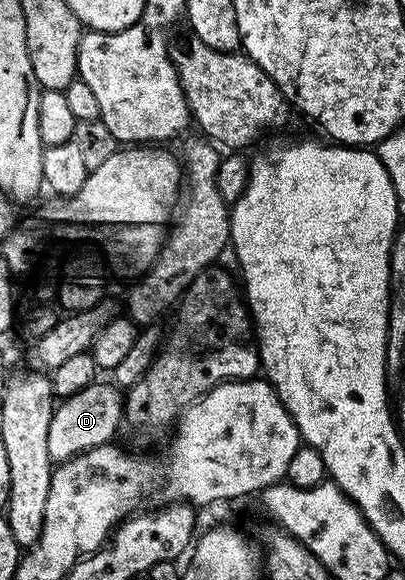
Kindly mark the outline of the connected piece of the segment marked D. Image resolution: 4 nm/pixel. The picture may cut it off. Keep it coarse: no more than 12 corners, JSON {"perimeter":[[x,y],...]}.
{"perimeter":[[110,382],[64,396],[49,422],[62,462],[116,439],[125,396]]}

